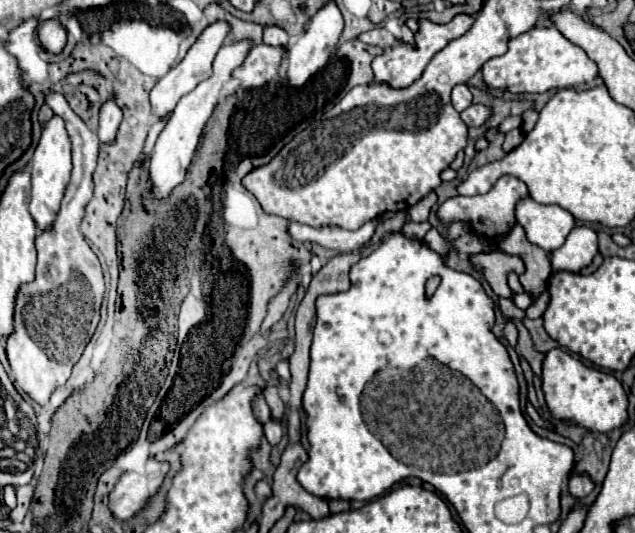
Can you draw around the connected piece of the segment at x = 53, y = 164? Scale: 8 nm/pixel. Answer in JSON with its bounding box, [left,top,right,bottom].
[30,115,72,229]

